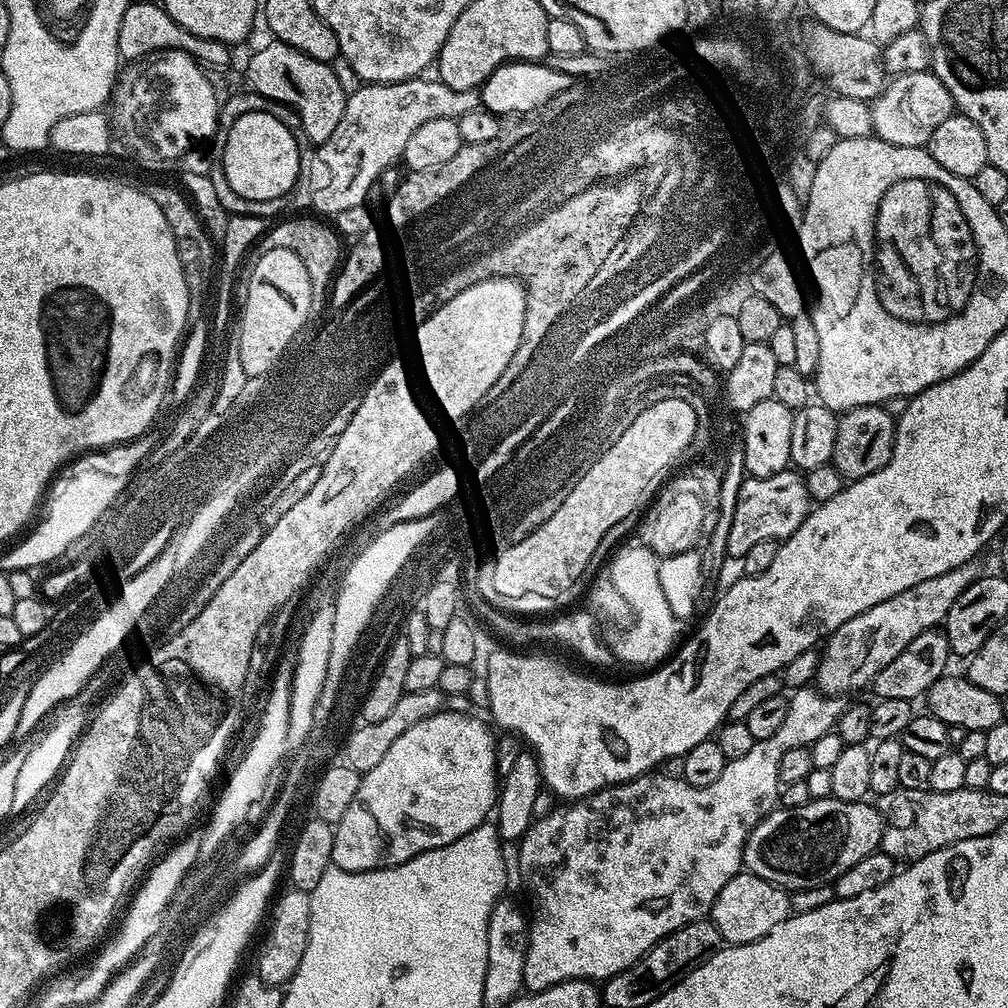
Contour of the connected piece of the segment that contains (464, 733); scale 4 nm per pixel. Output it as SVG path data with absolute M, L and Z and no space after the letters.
M442 710L406 730L402 738L386 750L386 755L374 770L363 773L358 786L358 794L354 802L350 802L350 807L346 809L346 814L334 825L334 846L332 847L332 864L335 867L346 870L347 872L373 872L375 868L393 868L407 860L413 860L418 854L422 854L431 848L441 848L458 838L462 838L470 830L474 830L479 824L485 823L489 819L490 813L497 807L498 797L498 774L496 778L496 740L492 737L492 732L476 716L467 716L464 712L448 712Z

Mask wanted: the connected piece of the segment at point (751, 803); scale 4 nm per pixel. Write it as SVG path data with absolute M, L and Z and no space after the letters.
M755 752L754 756L747 756L742 754L742 758L734 758L728 761L726 770L722 770L722 774L718 777L718 782L713 782L711 786L705 788L695 788L686 783L683 778L677 778L676 780L672 776L656 776L657 774L645 774L638 776L634 780L628 780L625 784L614 784L610 788L604 788L601 792L596 792L595 795L587 797L583 802L574 802L569 806L564 806L561 812L552 812L549 816L544 816L531 823L528 832L525 833L522 840L519 841L518 847L520 847L520 872L524 875L524 880L528 883L528 888L532 891L532 896L536 899L538 908L530 912L530 927L528 930L528 949L526 950L526 962L524 963L524 988L529 993L540 992L544 988L549 988L555 984L560 984L564 980L587 980L589 982L603 982L608 979L609 976L618 974L622 970L626 970L634 962L638 962L643 956L645 956L650 949L652 949L656 943L662 938L666 938L671 932L676 932L683 924L689 924L695 920L705 919L711 913L714 902L718 898L718 894L722 890L722 886L726 886L726 882L730 882L730 878L734 878L742 871L742 865L744 862L744 844L748 841L750 833L756 829L758 822L762 822L769 816L772 811L777 807L778 801L782 796L782 785L780 782L780 763L782 762L781 752Z

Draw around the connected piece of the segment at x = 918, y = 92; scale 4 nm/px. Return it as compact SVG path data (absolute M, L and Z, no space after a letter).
M906 72L895 77L881 96L871 101L874 132L877 137L899 148L924 148L929 138L954 114L950 90L936 77L936 73Z

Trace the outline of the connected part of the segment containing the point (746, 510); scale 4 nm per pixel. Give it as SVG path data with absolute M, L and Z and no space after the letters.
M785 470L766 478L748 476L741 482L737 492L733 522L730 523L727 555L742 558L746 550L750 550L750 546L756 545L757 542L787 540L794 534L794 530L798 530L809 511L808 486L805 477L799 471Z

